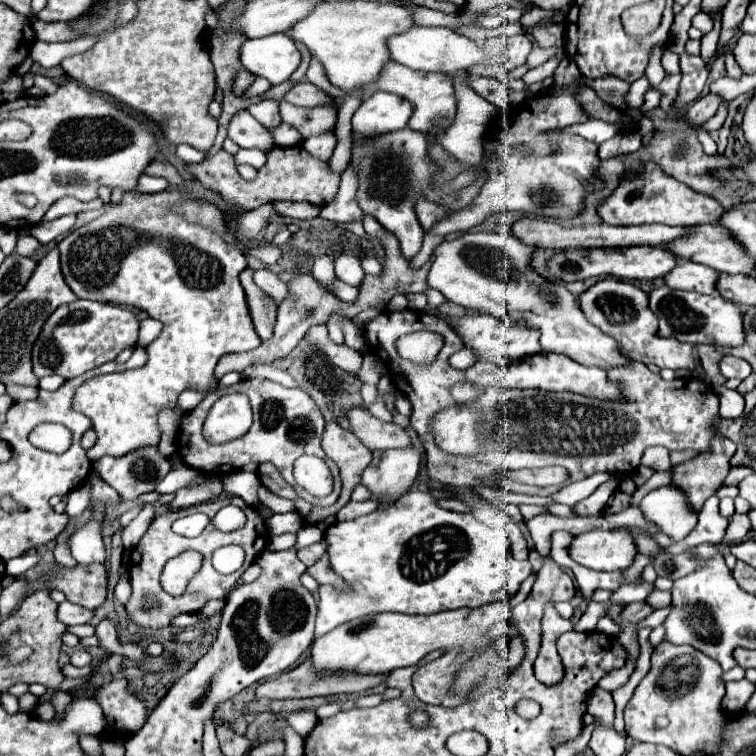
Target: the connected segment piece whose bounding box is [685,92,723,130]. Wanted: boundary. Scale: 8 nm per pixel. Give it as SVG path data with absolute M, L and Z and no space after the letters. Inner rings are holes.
M707 92L707 94L701 96L699 100L695 100L695 102L689 106L687 114L685 114L689 128L691 128L691 130L697 130L703 122L707 122L707 120L717 112L717 108L719 108L721 102L723 102L723 100L721 100L719 96L715 96L715 94L711 94L711 92Z

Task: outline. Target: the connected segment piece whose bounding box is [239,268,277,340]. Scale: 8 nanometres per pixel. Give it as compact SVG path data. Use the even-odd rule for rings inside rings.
M245 268L239 274L241 286L247 296L247 306L249 314L255 326L255 332L259 334L261 340L269 340L275 328L275 316L277 316L277 304L271 296L267 296L255 282L253 282L253 270Z

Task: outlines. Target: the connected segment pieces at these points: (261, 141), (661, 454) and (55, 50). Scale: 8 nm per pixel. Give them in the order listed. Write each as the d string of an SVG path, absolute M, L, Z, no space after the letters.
M247 110L233 116L229 124L229 138L241 148L259 148L265 154L277 146L273 142L271 132L265 126L261 126Z
M663 446L647 448L647 450L643 452L641 464L651 466L651 468L655 468L657 472L661 472L661 470L669 470L669 468L673 466L671 460L669 460L669 452L667 452L667 448L663 448Z
M85 36L85 38L77 38L77 40L69 40L69 42L59 42L59 44L35 42L31 48L31 58L33 58L33 62L41 64L43 68L53 68L53 66L61 64L63 58L89 50L95 42L97 42L97 36Z

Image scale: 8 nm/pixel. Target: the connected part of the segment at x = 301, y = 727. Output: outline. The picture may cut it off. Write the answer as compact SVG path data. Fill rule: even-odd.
M299 710L299 712L291 712L287 716L287 722L293 726L293 730L297 734L301 734L303 738L307 738L307 734L315 728L317 724L317 716L311 710Z

